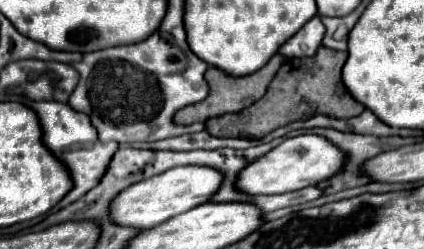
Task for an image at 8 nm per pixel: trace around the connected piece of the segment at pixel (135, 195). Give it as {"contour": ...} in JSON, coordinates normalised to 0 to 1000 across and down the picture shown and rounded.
{"contour":[[[427,667],[394,683],[351,723],[333,723],[323,747],[304,747],[262,827],[262,867],[285,908],[318,908],[333,924],[366,916],[427,851],[441,851],[469,819],[493,811],[526,739],[526,691],[498,667]]]}

